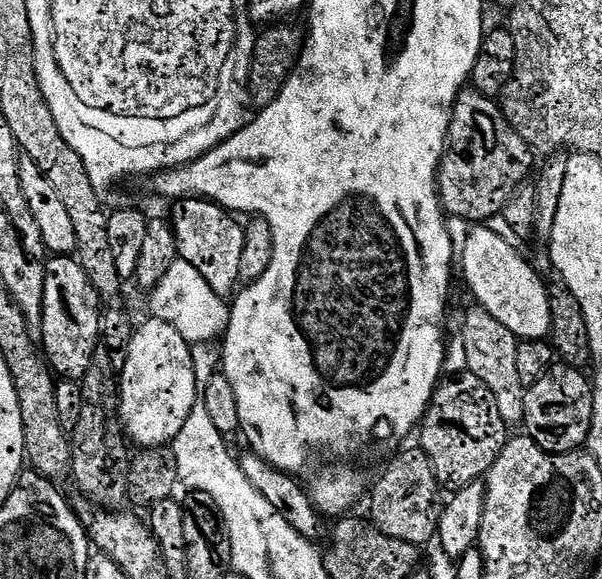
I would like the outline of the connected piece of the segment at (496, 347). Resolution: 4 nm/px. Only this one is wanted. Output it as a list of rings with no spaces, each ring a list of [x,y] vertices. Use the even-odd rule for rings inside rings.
[[[476,309],[466,316],[464,346],[466,348],[467,369],[469,373],[484,380],[499,396],[502,396],[501,416],[509,424],[516,424],[525,419],[525,395],[519,388],[524,375],[519,368],[520,339],[508,330],[504,322],[494,319],[487,311]],[[477,310],[477,311],[476,311]]]

